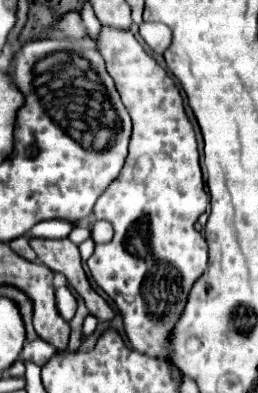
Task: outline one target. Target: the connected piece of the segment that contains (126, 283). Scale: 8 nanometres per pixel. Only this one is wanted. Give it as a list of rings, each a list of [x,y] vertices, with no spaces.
[[[102,26],[96,48],[104,56],[108,74],[114,78],[116,90],[122,96],[122,104],[132,118],[132,136],[130,154],[120,176],[106,188],[94,206],[94,218],[108,220],[114,226],[114,238],[110,244],[100,244],[94,248],[94,254],[88,258],[88,268],[96,284],[114,300],[116,308],[120,310],[126,336],[130,338],[134,350],[148,356],[166,358],[170,330],[184,310],[192,284],[206,270],[208,246],[194,224],[209,207],[210,196],[206,192],[200,170],[194,128],[184,112],[182,96],[178,94],[172,78],[168,78],[168,74],[154,62],[154,58],[144,52],[130,30],[124,32],[118,28]]]

